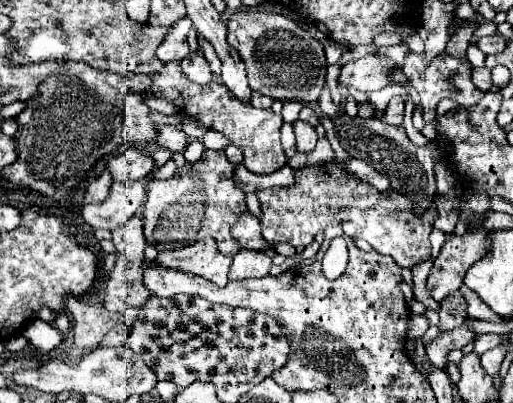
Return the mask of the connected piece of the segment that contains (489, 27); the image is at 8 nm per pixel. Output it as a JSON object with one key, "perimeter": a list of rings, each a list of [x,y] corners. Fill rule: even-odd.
{"perimeter":[[[486,20],[484,23],[480,24],[479,27],[474,31],[469,44],[474,45],[482,35],[493,35],[496,33],[496,31],[497,24],[492,20]]]}

